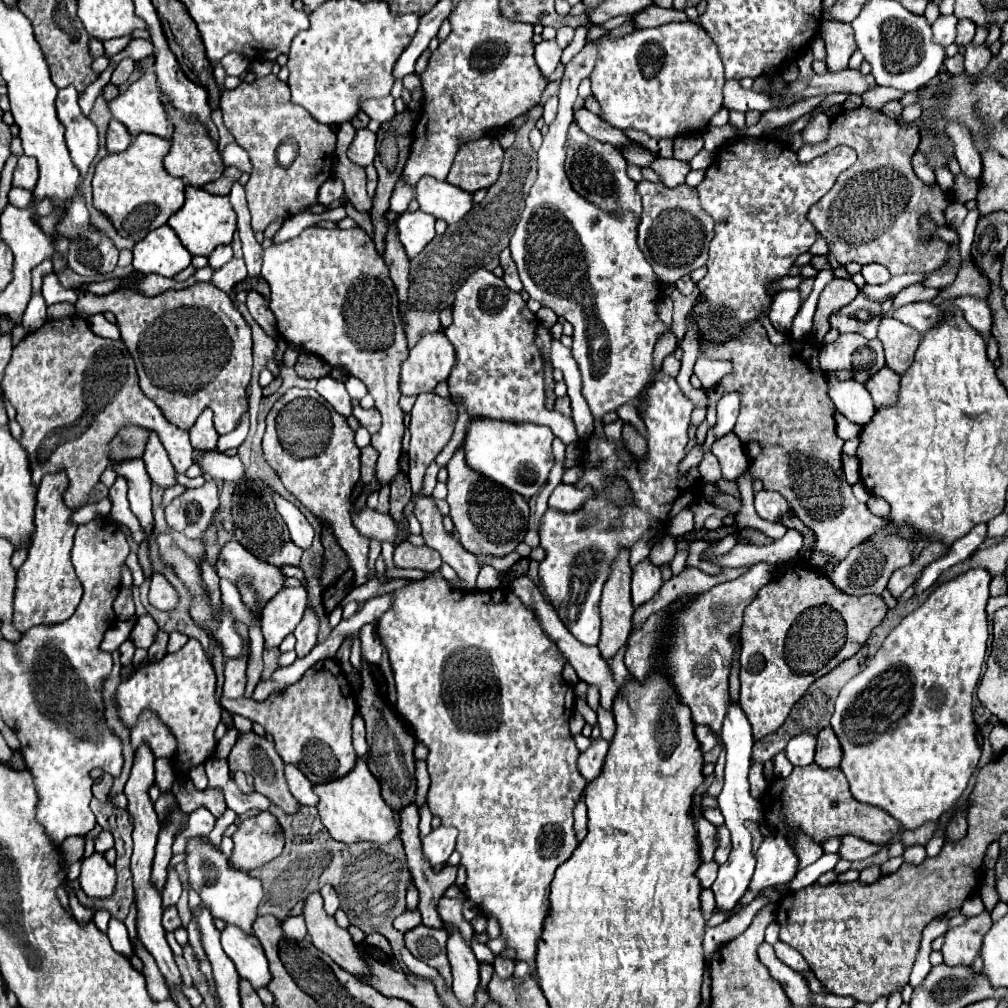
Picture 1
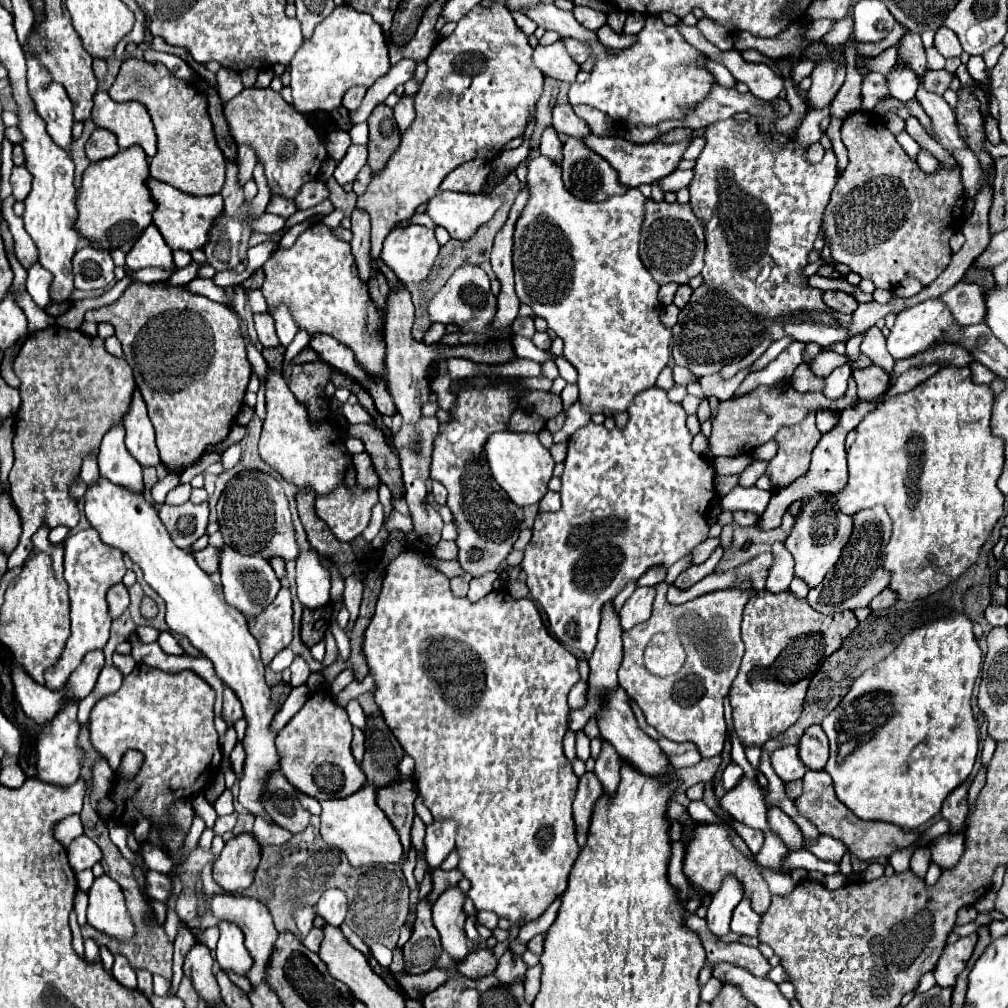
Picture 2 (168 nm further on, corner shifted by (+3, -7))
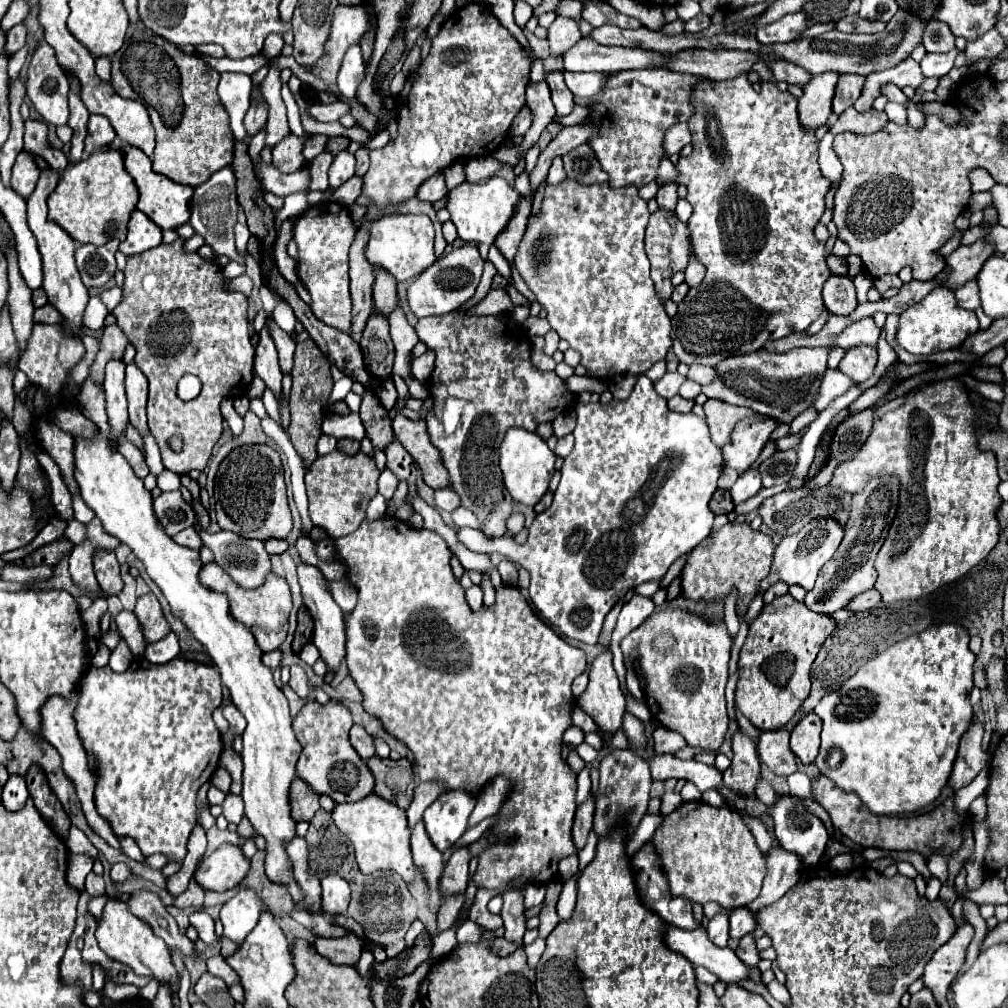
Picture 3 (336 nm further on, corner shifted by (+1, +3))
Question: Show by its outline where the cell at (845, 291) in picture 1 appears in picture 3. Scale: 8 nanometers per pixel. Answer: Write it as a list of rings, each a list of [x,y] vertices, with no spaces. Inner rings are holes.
[[[831,275],[823,285],[825,307],[835,315],[851,315],[857,307],[855,285],[849,277]]]

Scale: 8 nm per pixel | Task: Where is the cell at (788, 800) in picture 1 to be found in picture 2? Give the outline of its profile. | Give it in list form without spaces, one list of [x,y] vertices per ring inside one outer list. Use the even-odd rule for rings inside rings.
[[[807,771],[805,773],[803,793],[795,799],[795,807],[807,821],[811,821],[819,829],[819,833],[843,841],[849,847],[851,855],[855,855],[857,859],[863,859],[863,861],[877,861],[879,857],[889,857],[895,849],[909,847],[919,837],[917,831],[905,831],[905,829],[885,823],[885,821],[859,819],[853,811],[849,811],[849,807],[845,807],[837,799],[837,795],[833,791],[833,779],[829,779],[829,773],[825,773],[825,771]]]

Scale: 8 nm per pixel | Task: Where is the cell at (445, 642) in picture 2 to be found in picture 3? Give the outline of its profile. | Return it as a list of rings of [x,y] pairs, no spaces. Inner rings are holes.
[[[383,515],[377,519],[365,519],[357,531],[353,531],[347,537],[333,539],[333,549],[337,553],[337,559],[347,565],[347,577],[357,587],[357,605],[355,609],[345,615],[345,631],[347,631],[347,667],[349,675],[353,677],[355,685],[359,687],[363,695],[363,709],[375,717],[383,729],[395,737],[397,741],[405,743],[409,751],[413,753],[413,771],[419,777],[419,781],[443,781],[447,785],[447,791],[467,791],[467,793],[479,793],[485,783],[489,783],[497,775],[505,775],[513,781],[513,789],[499,813],[501,823],[495,825],[491,831],[497,835],[513,839],[511,843],[499,841],[487,851],[479,855],[479,867],[473,875],[477,887],[487,889],[505,889],[507,881],[515,877],[523,877],[523,881],[551,881],[557,877],[557,863],[563,857],[577,855],[577,849],[571,841],[571,825],[575,815],[575,791],[577,791],[577,775],[571,773],[571,767],[561,759],[561,737],[565,729],[571,725],[571,708],[574,707],[576,698],[572,693],[571,685],[577,675],[581,675],[587,667],[585,653],[569,643],[565,643],[549,625],[545,625],[529,607],[525,597],[519,593],[517,587],[503,585],[497,589],[497,603],[489,609],[483,607],[481,611],[473,613],[465,601],[465,589],[455,581],[449,559],[451,551],[441,535],[427,529],[411,529],[407,523],[399,521],[395,515]]]

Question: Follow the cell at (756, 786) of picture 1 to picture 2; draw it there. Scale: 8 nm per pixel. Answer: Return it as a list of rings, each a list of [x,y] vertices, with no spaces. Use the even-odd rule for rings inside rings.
[[[765,589],[749,599],[741,625],[745,655],[729,691],[733,727],[743,747],[763,747],[765,741],[781,735],[799,719],[811,677],[857,627],[853,611],[823,615],[791,591],[771,593]]]

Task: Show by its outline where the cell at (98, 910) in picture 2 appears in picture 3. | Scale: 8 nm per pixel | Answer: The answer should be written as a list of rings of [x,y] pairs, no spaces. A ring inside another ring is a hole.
[[[109,899],[105,909],[103,909],[103,919],[95,931],[95,937],[99,941],[99,947],[115,961],[131,967],[137,975],[143,977],[153,977],[155,981],[167,985],[171,989],[171,995],[177,993],[179,989],[179,975],[177,969],[171,961],[169,949],[163,941],[159,941],[159,937],[155,937],[151,933],[151,927],[145,921],[139,921],[133,913],[129,913],[127,905],[117,901],[117,899]]]

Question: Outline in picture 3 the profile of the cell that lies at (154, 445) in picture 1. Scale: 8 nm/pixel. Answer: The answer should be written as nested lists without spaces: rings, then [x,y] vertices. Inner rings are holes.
[[[131,363],[127,365],[127,377],[125,377],[125,385],[127,385],[127,399],[129,399],[129,419],[131,423],[139,429],[139,433],[147,433],[147,413],[145,413],[145,405],[147,405],[147,377],[141,373],[141,369]]]

